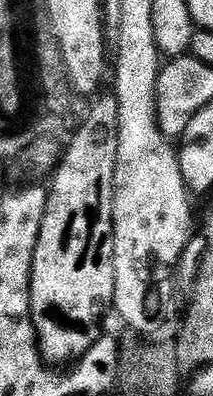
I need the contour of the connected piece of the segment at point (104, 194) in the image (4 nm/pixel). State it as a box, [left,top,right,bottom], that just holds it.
[29,92,119,364]

